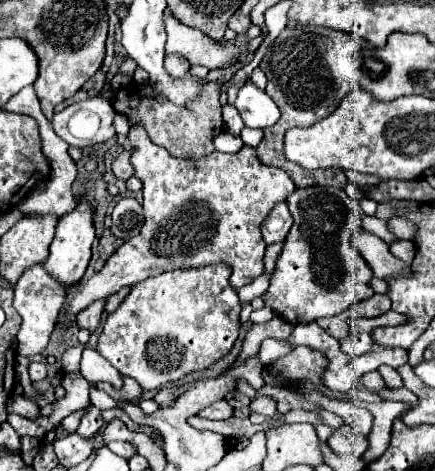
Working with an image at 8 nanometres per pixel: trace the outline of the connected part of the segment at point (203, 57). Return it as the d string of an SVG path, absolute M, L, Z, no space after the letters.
M174 16L164 18L166 26L166 54L178 54L190 62L190 66L204 66L218 70L222 66L236 66L242 60L240 48L226 40L214 40L202 30L190 28Z

